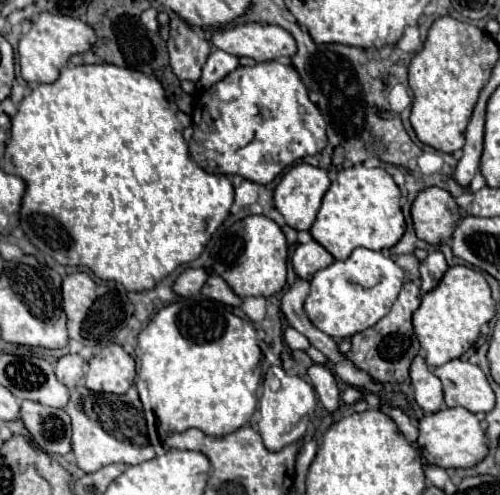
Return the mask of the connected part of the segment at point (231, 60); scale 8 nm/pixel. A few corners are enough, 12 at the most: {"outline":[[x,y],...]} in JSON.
{"outline":[[216,49],[210,53],[200,89],[224,79],[238,67],[238,57]]}

